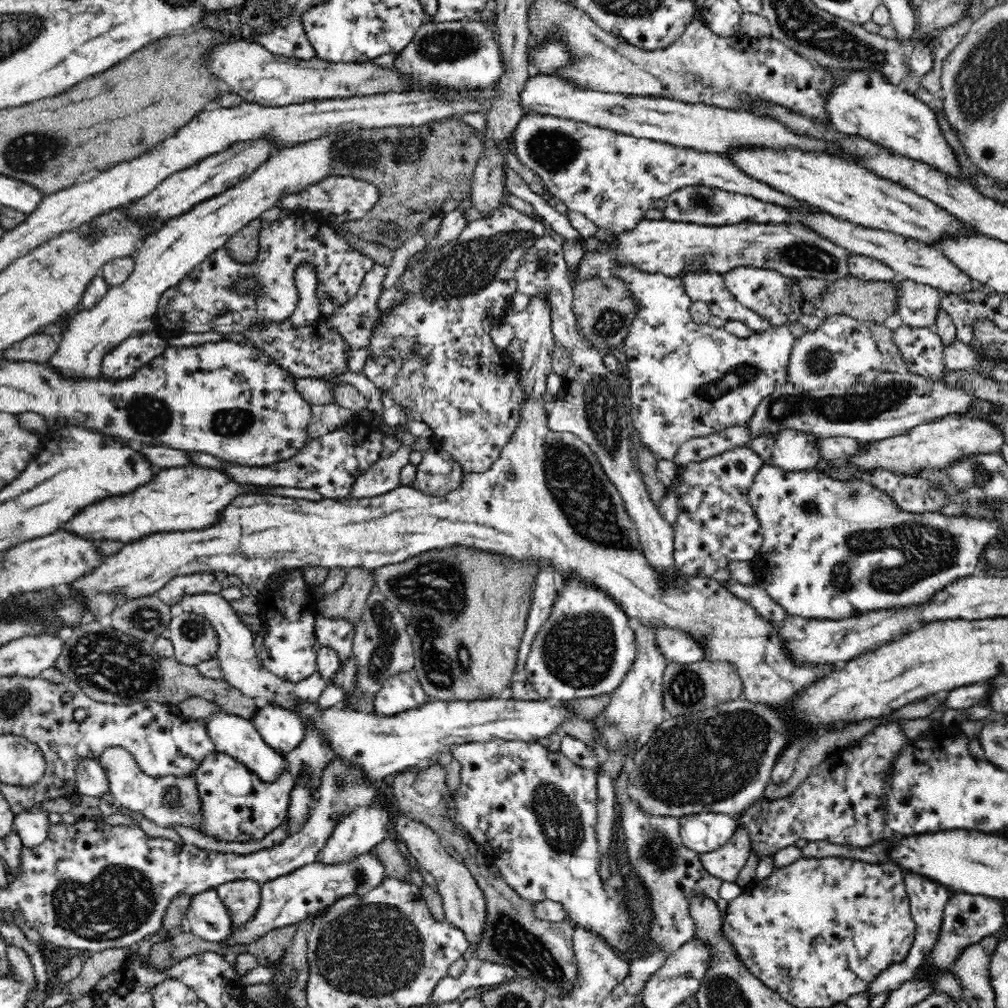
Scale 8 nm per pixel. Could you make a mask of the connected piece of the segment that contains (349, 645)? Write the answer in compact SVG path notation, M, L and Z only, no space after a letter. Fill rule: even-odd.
M318 614L316 617L316 639L321 645L329 645L340 657L340 665L353 654L355 624L346 619L334 619Z

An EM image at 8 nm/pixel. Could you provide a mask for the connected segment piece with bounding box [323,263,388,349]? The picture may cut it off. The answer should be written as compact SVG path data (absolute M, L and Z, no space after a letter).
M374 263L363 278L356 296L337 308L331 317L323 317L329 328L342 336L351 348L361 349L369 343L369 334L383 311L376 304L384 290L382 281L387 272L386 265Z

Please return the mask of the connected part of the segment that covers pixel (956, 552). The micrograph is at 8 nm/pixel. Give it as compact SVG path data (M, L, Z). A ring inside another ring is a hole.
M763 464L760 469L757 470L756 476L753 476L752 486L750 486L748 497L750 500L750 505L752 505L753 510L755 511L756 518L761 526L761 547L759 550L760 556L758 556L758 560L760 560L760 566L758 566L758 570L756 570L756 575L754 575L758 583L761 584L761 587L768 593L770 599L773 600L774 603L777 603L778 606L785 610L785 614L790 616L798 616L802 619L816 619L816 620L844 620L844 619L852 619L858 618L860 615L866 615L867 612L872 611L890 611L890 610L902 610L906 607L920 607L924 603L930 602L932 598L938 595L941 591L944 590L949 584L954 583L958 579L963 579L966 576L970 576L976 574L976 566L978 566L978 562L980 561L981 555L984 550L987 548L987 544L991 542L992 539L997 535L997 524L989 523L988 519L970 519L965 518L961 514L958 516L946 516L944 514L938 514L937 511L928 511L924 513L910 513L904 512L899 506L894 503L894 500L888 494L884 493L882 490L876 489L873 484L862 481L838 481L834 480L830 474L826 474L820 471L787 471L784 469L780 469L768 464ZM814 502L818 505L818 512L814 514L813 512L804 512L802 510L802 506L804 504L812 504Z

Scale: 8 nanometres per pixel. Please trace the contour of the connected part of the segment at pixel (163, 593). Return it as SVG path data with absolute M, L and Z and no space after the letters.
M189 573L188 575L174 576L156 595L160 600L171 606L182 594L218 594L221 590L220 582L212 573Z

